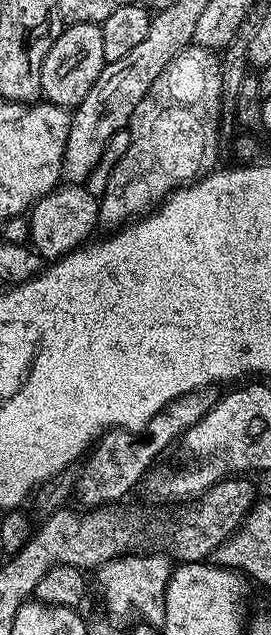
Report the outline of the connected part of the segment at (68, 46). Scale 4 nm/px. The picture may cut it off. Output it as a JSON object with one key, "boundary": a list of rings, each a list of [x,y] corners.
{"boundary":[[[90,23],[67,26],[60,32],[50,51],[46,51],[46,59],[42,63],[40,92],[43,100],[49,105],[57,105],[69,111],[75,110],[76,106],[82,103],[82,99],[90,95],[90,87],[94,87],[105,64],[100,26]]]}

